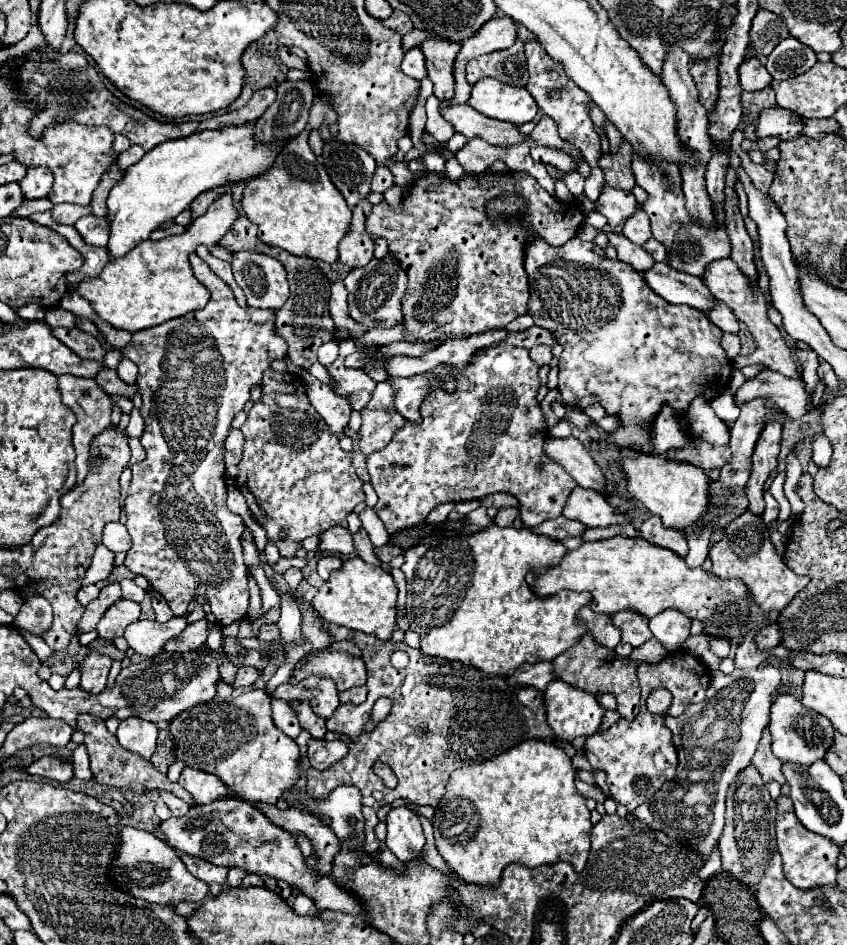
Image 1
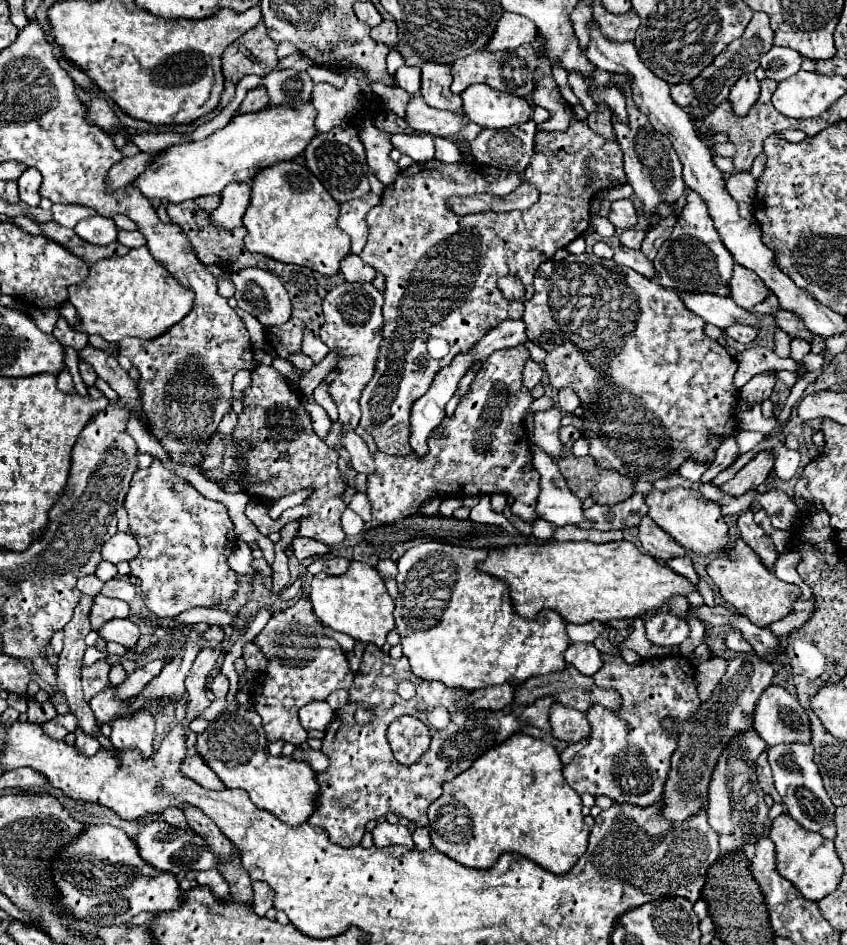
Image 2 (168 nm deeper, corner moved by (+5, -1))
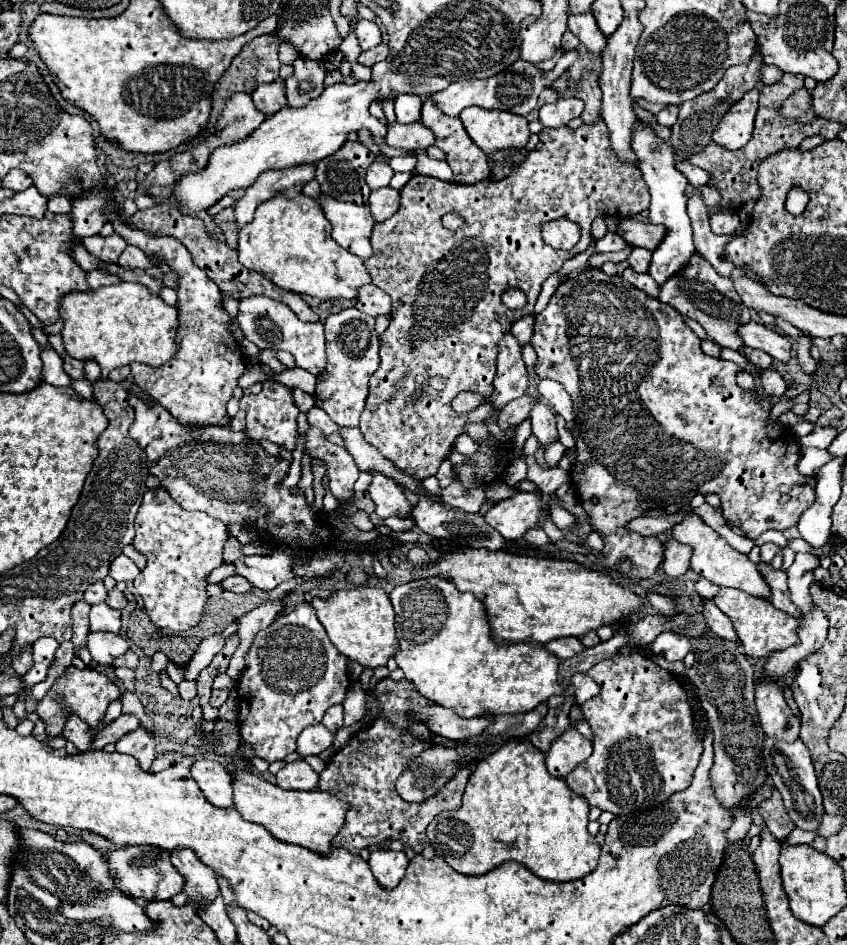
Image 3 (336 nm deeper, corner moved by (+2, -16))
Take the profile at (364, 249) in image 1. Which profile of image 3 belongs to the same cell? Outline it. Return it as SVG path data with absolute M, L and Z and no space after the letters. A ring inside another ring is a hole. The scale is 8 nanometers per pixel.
M366 284L366 286L360 288L360 292L358 292L356 308L358 308L360 312L372 316L372 318L376 318L376 316L380 316L380 314L390 316L390 312L392 312L392 300L390 300L390 296L388 296L384 290Z

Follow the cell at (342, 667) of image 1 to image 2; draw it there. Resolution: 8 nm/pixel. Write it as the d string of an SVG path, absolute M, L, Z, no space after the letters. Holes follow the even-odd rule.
M303 597L293 607L273 615L265 629L253 639L269 659L265 677L259 677L253 687L253 705L263 719L263 729L269 741L283 739L295 745L305 743L307 731L297 725L297 711L311 701L325 701L337 689L349 689L355 679L347 655L337 641L321 635L317 621L309 599Z

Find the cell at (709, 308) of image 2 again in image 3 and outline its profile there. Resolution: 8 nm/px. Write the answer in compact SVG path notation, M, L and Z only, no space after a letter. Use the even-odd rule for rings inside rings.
M750 322L746 326L738 328L738 336L742 336L744 346L758 348L768 352L774 360L788 362L792 358L792 344L786 336L776 332L774 328L768 328L760 322Z

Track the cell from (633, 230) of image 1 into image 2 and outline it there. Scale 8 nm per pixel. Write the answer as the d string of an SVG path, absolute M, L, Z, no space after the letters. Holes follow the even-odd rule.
M627 229L621 233L621 245L629 247L629 249L641 249L641 241L647 235L647 231L643 229Z

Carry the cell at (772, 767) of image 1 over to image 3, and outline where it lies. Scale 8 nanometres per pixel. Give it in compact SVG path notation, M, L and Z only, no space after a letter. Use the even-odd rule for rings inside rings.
M774 790L772 796L768 800L764 800L764 804L760 804L758 812L764 816L764 822L768 826L768 830L780 840L784 842L790 832L796 828L788 816L788 812L784 810L784 804L782 804L782 798L780 798L780 792Z

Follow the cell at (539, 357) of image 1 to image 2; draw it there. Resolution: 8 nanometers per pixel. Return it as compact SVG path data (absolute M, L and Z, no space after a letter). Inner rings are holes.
M529 359L529 361L525 363L525 369L523 369L523 383L525 383L525 387L533 389L533 387L541 381L541 375L543 375L541 365L539 365L537 361Z

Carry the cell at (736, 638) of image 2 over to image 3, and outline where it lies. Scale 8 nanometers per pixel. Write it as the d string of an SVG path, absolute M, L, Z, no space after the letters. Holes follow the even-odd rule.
M702 598L702 616L704 616L704 620L712 632L716 632L718 636L732 640L732 642L738 640L730 618L716 604L712 604L712 600L708 600L708 598Z

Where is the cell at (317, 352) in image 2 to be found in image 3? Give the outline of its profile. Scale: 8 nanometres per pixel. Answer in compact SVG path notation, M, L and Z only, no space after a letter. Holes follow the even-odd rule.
M252 296L240 300L238 324L244 336L254 342L258 348L270 348L274 352L286 350L294 356L296 366L308 370L310 374L318 376L326 368L326 340L324 340L324 326L320 322L302 322L286 304L276 302L264 296Z

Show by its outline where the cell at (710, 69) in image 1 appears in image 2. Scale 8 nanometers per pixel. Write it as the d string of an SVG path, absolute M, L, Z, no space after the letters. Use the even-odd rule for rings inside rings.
M685 83L685 85L671 85L671 97L673 97L673 101L675 101L677 105L687 107L687 105L693 101L693 97L695 97L691 83Z

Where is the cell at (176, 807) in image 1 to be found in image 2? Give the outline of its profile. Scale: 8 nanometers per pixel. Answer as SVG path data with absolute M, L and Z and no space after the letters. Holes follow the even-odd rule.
M169 807L161 817L163 817L167 823L171 823L171 825L177 825L177 827L181 827L181 829L187 829L187 821L185 821L185 815L183 815L181 809Z

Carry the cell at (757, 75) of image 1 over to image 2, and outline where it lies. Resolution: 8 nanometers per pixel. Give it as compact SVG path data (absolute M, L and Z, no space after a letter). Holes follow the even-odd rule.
M747 73L745 77L741 77L729 93L729 101L737 115L745 115L757 99L759 99L759 81L753 73Z

